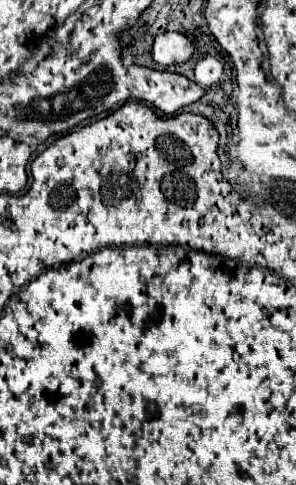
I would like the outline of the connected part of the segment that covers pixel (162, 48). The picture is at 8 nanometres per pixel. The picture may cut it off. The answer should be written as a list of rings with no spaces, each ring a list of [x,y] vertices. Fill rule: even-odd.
[[[166,31],[154,39],[152,59],[162,67],[184,63],[192,55],[194,55],[194,45],[184,33]]]

